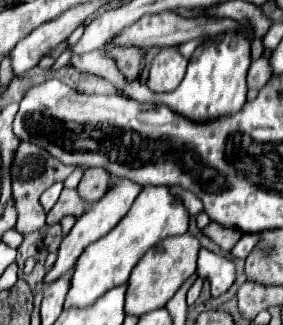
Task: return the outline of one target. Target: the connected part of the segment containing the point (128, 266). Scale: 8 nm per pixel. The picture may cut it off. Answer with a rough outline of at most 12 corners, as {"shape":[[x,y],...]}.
{"shape":[[143,188],[79,256],[65,308],[129,280],[163,238],[189,228],[169,188]]}

